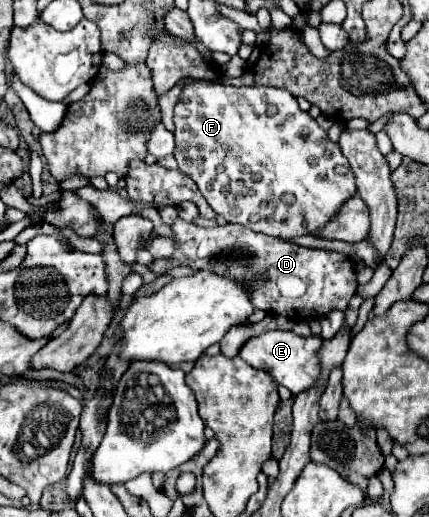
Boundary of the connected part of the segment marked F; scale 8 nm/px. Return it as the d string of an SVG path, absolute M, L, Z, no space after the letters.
M193 81L183 89L173 119L179 169L197 183L209 207L229 223L239 223L257 233L283 239L315 235L331 223L343 203L357 193L353 169L339 143L331 141L327 131L321 129L307 111L299 109L297 99L289 95L289 91L259 85L233 87Z

